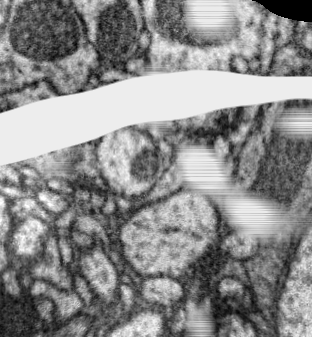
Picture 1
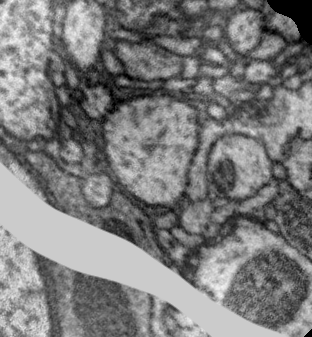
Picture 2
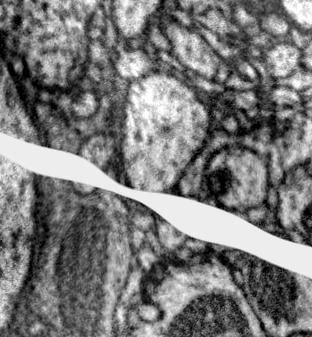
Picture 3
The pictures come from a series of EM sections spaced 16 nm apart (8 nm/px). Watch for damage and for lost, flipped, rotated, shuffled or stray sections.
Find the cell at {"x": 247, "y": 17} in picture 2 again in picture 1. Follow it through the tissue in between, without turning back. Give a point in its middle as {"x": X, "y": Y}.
{"x": 28, "y": 240}

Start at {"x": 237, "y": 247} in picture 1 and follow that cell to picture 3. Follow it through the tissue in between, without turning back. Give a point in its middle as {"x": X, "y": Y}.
{"x": 94, "y": 154}

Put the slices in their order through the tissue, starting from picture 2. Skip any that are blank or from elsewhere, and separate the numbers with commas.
2, 3, 1

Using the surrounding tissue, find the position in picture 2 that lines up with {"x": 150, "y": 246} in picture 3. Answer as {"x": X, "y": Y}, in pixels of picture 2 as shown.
{"x": 177, "y": 239}

